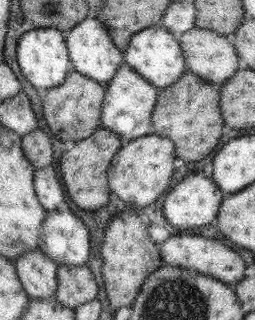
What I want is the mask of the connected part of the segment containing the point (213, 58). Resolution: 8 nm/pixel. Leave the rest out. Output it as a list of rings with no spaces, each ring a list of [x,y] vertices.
[[[190,28],[177,38],[185,65],[191,72],[213,84],[223,84],[237,70],[237,54],[218,32]]]

